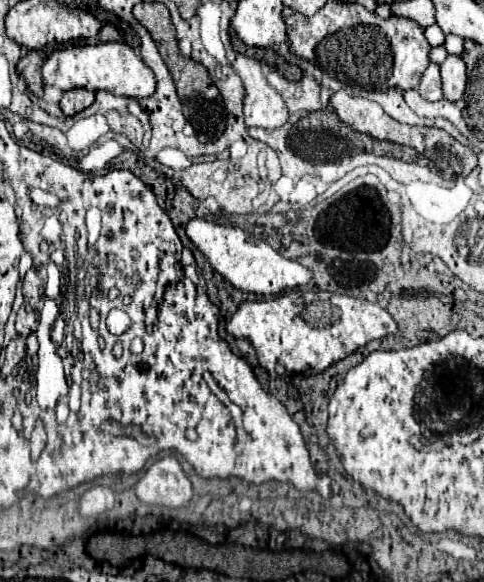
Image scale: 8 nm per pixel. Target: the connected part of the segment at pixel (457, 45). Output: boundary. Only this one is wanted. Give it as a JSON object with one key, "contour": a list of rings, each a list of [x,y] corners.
{"contour":[[[449,34],[447,38],[445,38],[445,50],[449,52],[449,54],[461,54],[463,52],[463,40],[459,38],[459,36],[453,36],[453,34]]]}

